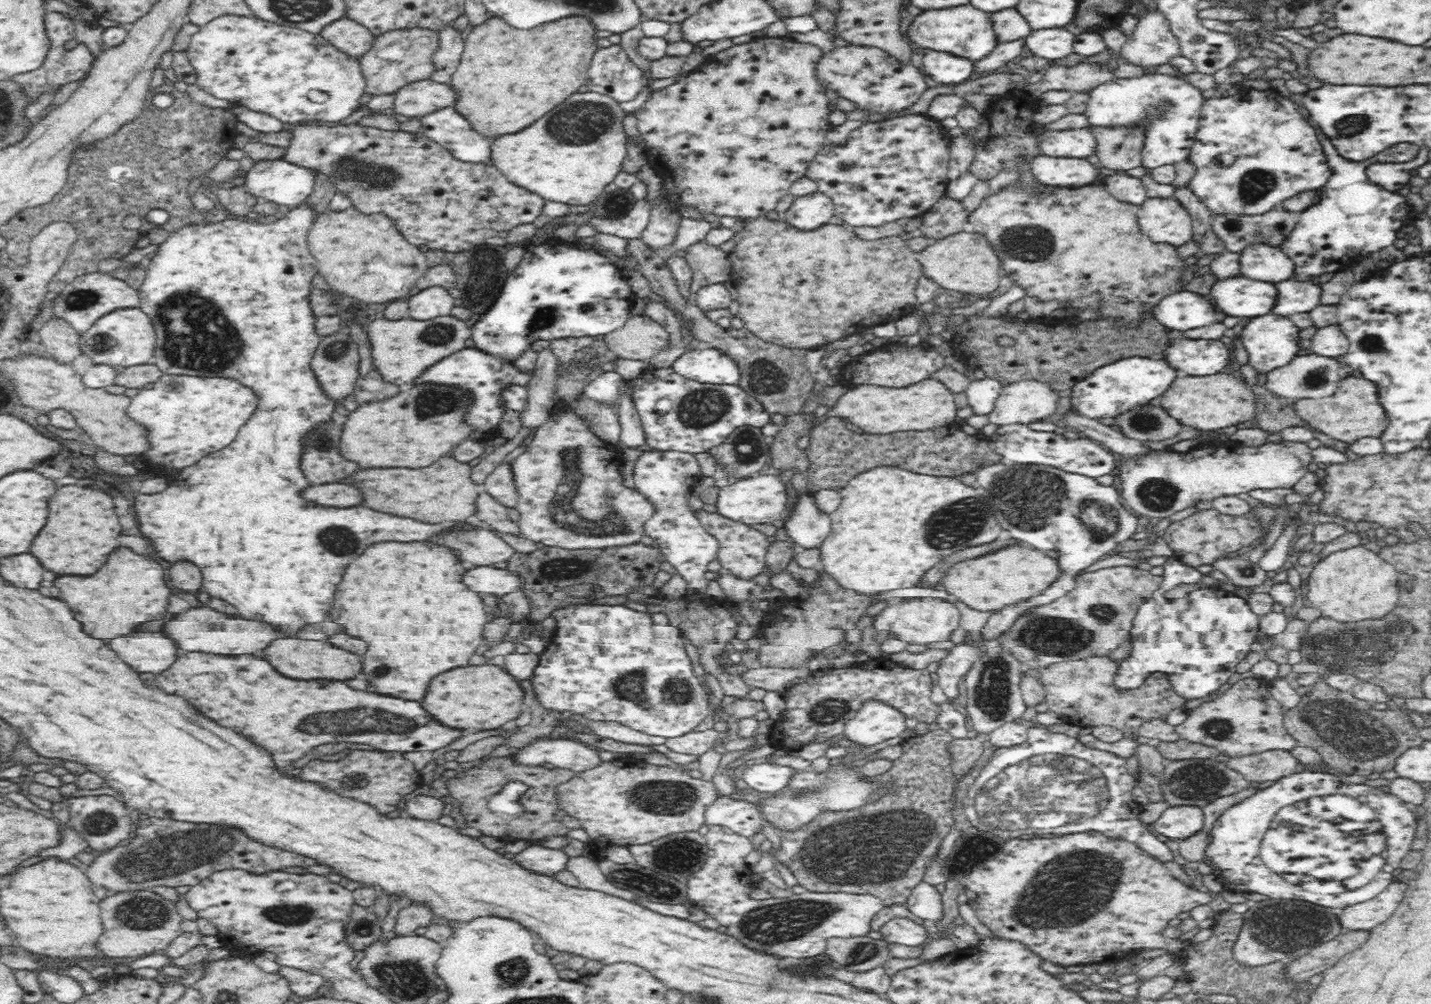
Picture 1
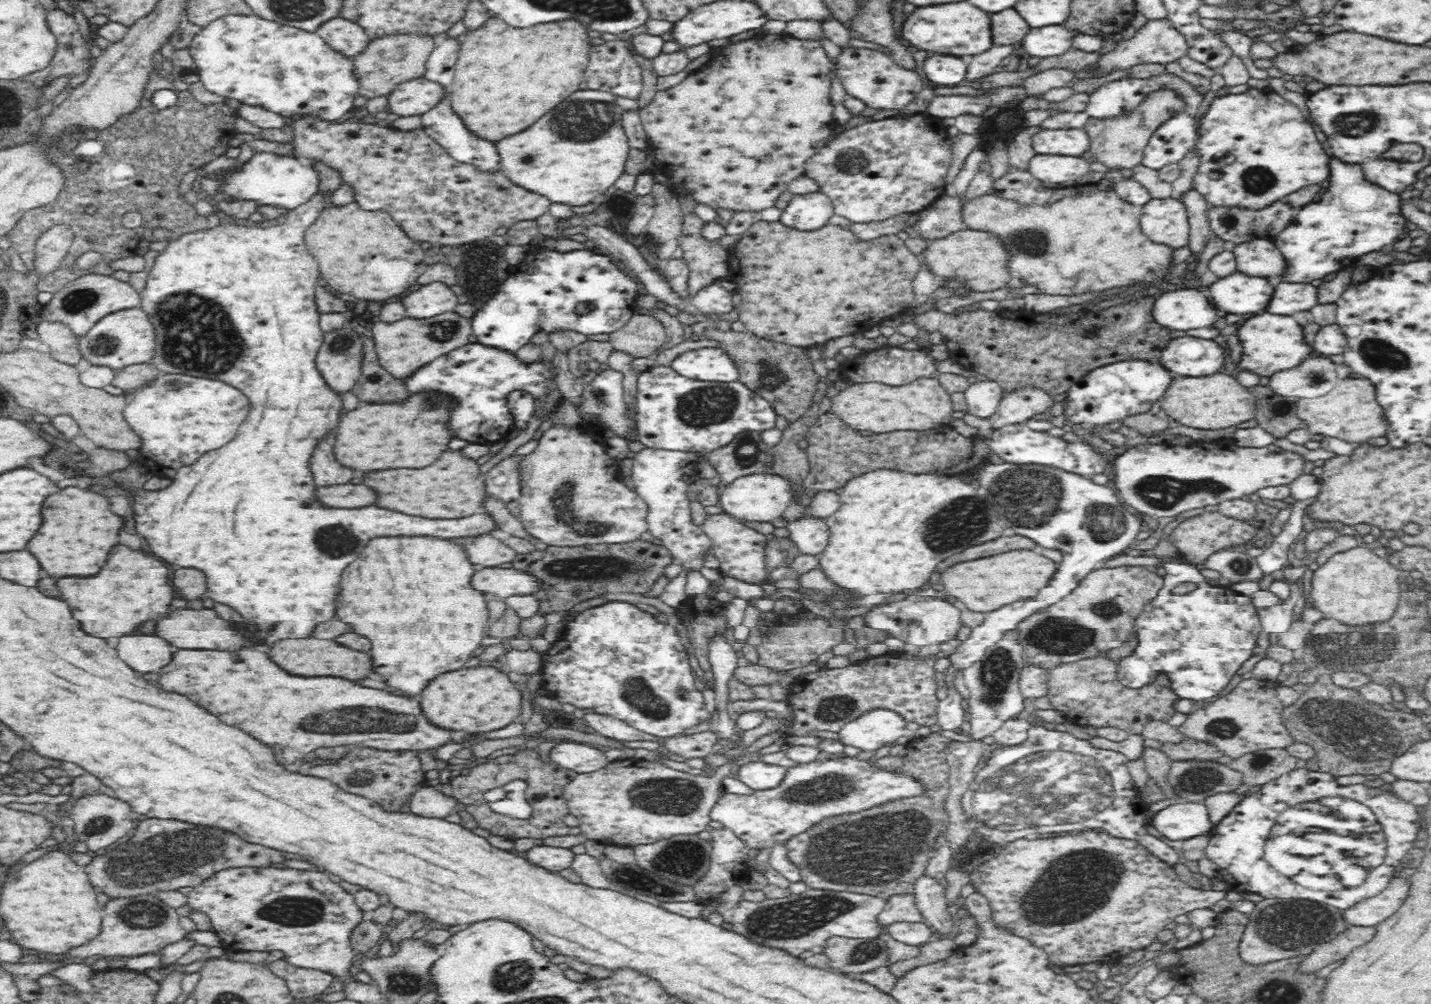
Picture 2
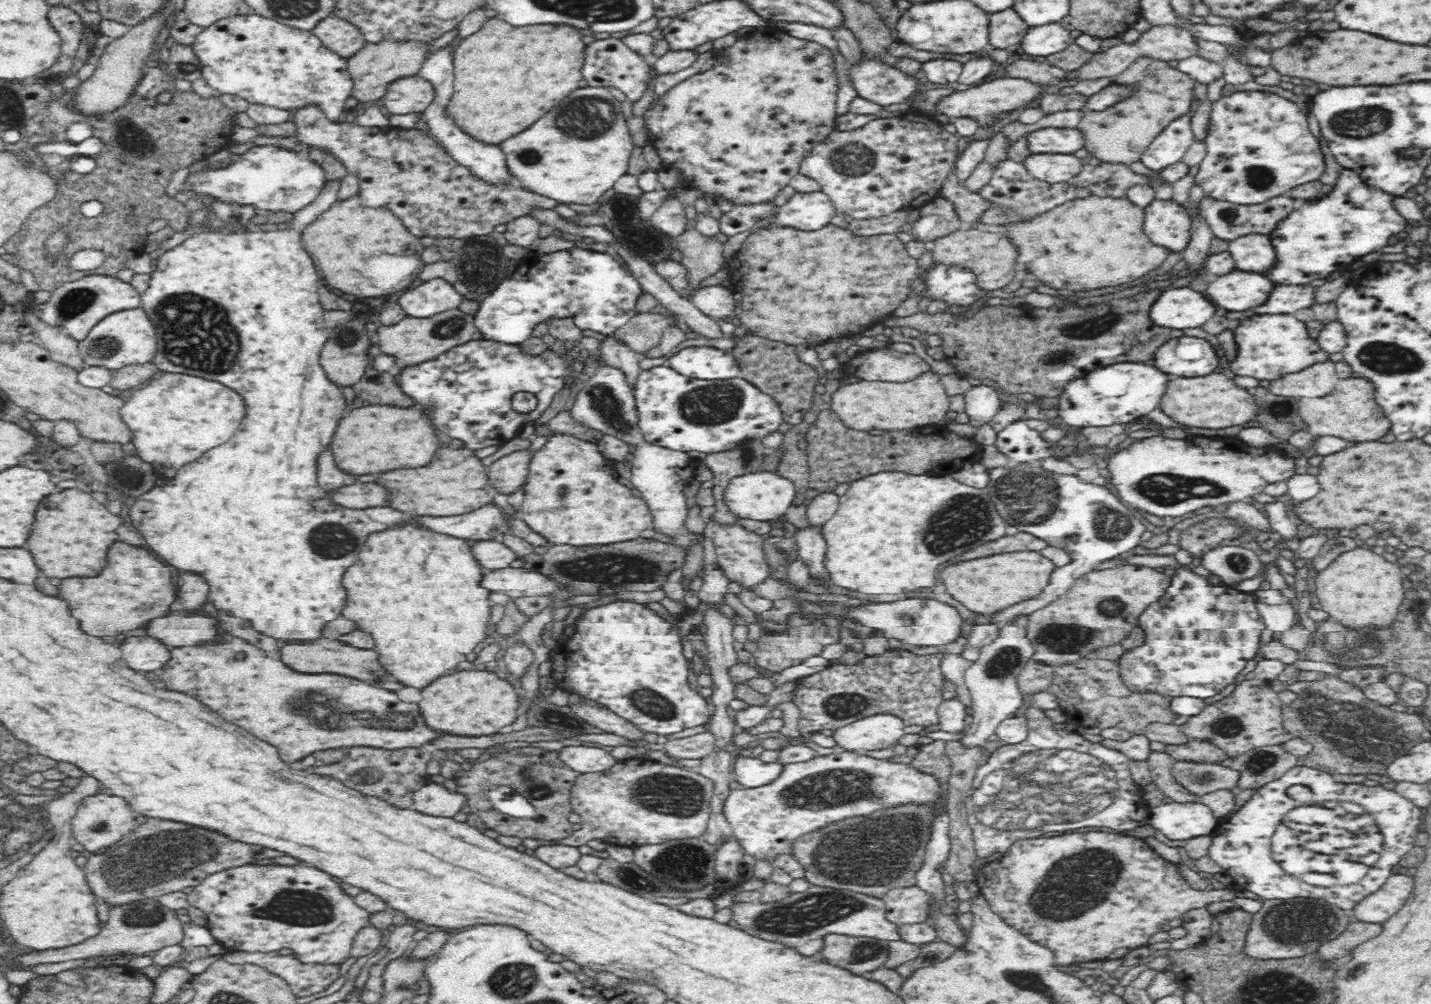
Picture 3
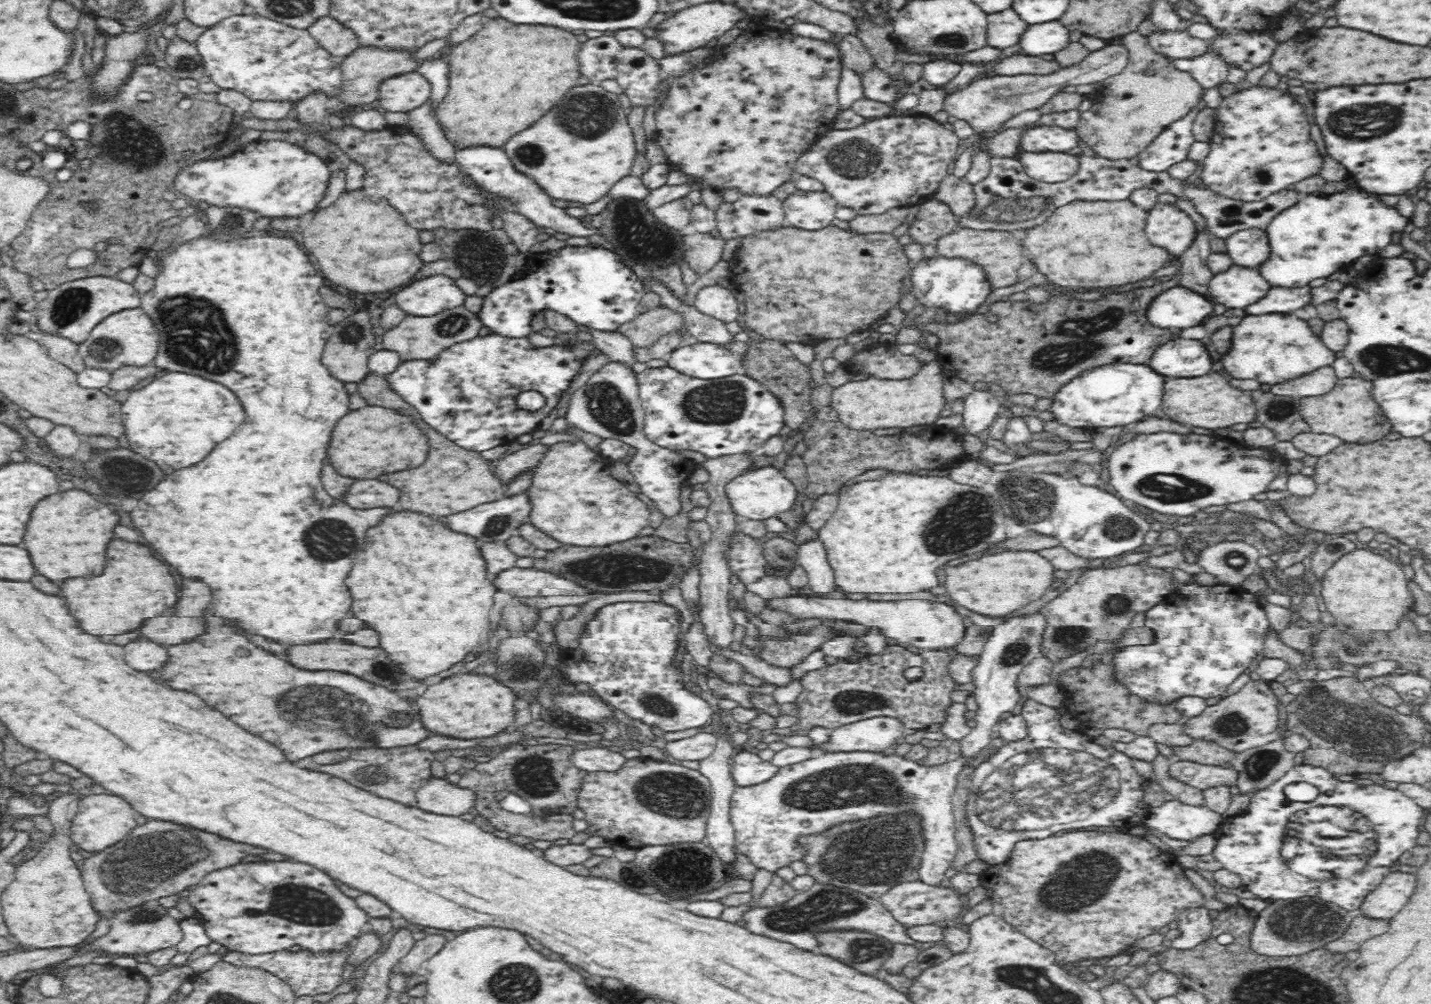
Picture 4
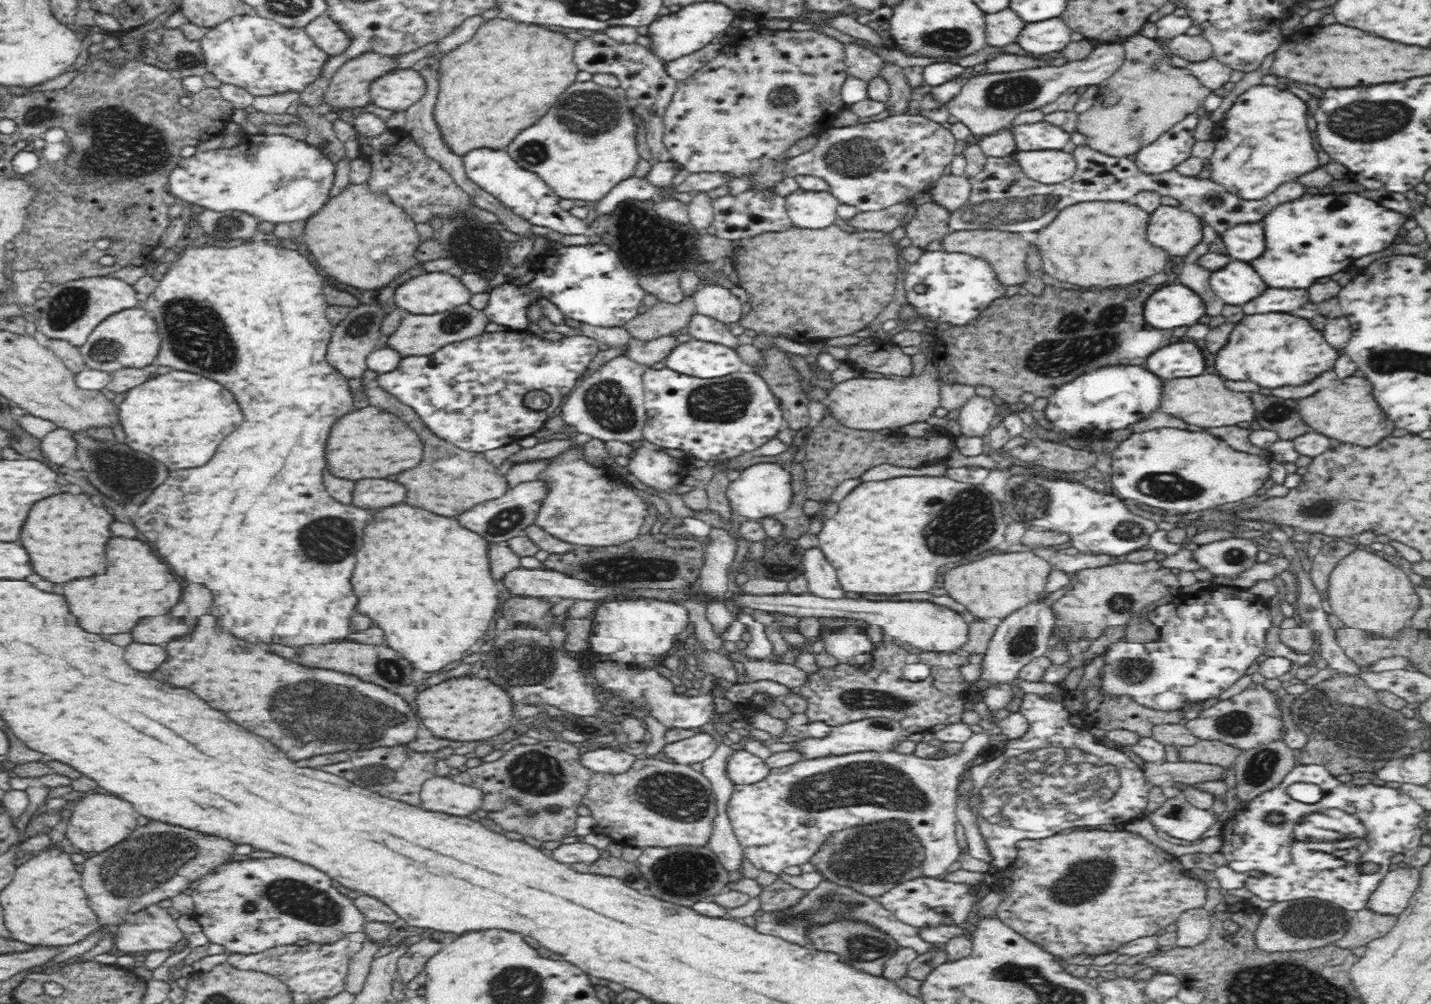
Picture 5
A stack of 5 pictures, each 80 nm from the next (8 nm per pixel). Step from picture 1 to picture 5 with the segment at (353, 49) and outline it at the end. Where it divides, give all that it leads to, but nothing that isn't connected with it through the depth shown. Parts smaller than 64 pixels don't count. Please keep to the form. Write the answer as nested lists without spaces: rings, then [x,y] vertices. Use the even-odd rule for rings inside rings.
[[[328,14],[318,16],[303,29],[313,38],[316,46],[330,57],[345,54],[352,45],[352,37]]]

